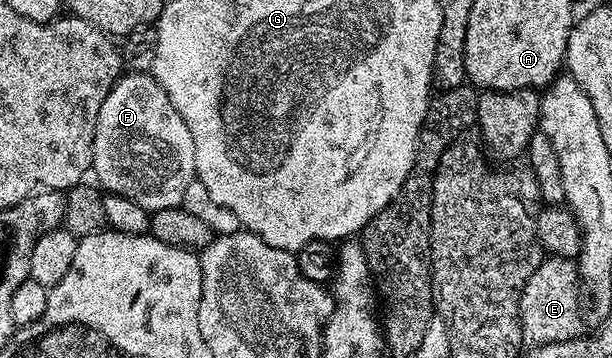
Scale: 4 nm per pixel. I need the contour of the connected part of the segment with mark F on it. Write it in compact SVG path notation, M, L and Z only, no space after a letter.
M128 72L105 95L97 115L91 164L94 180L107 193L125 195L150 214L182 206L185 187L197 179L193 135L150 73Z

